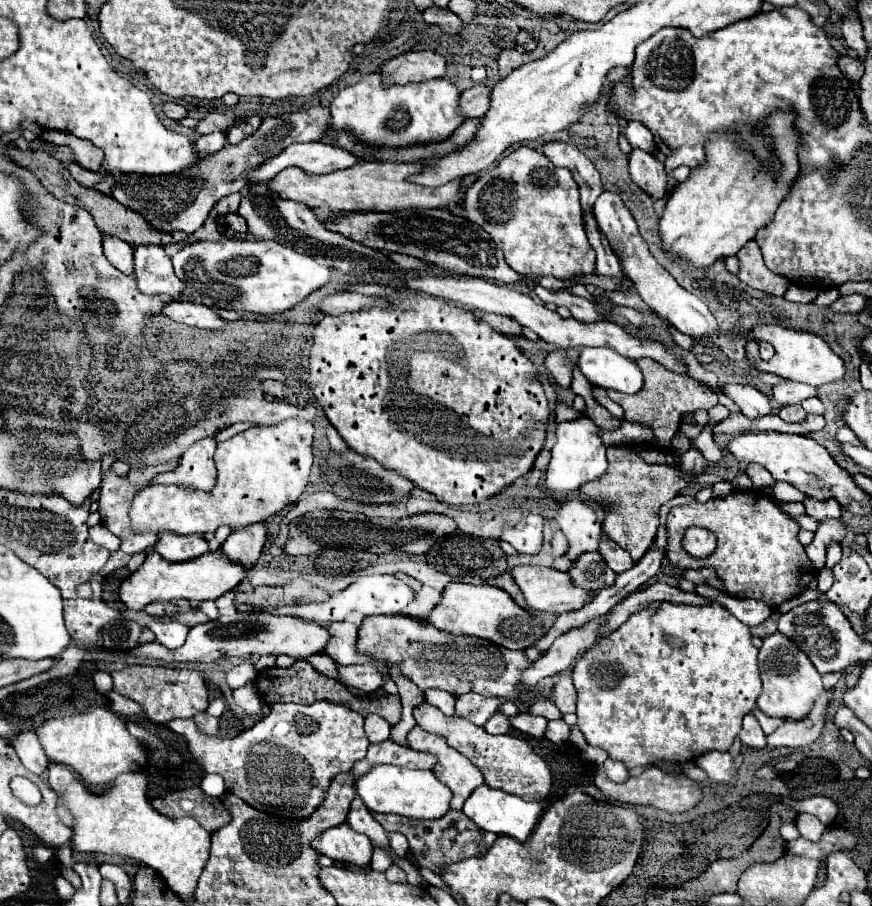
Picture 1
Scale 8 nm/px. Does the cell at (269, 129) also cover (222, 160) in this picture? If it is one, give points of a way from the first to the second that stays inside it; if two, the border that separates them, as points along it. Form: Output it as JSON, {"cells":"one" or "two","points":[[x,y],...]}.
{"cells":"one","points":[[246,147]]}

